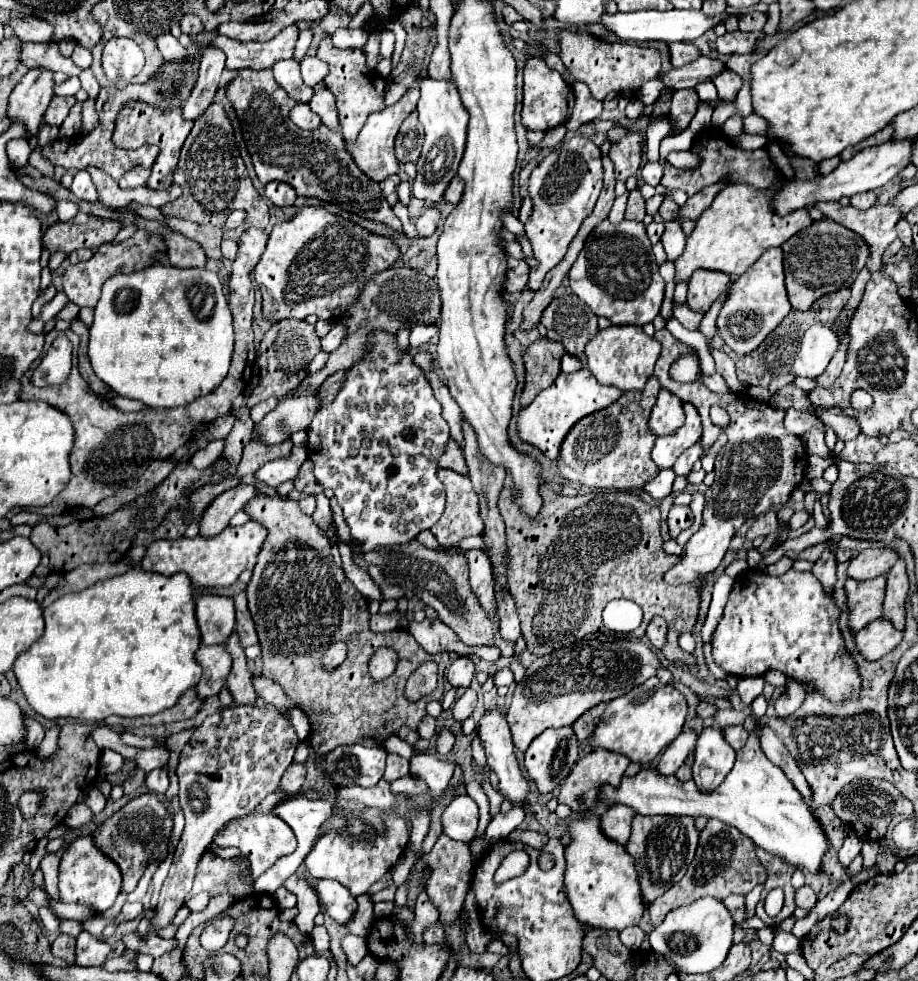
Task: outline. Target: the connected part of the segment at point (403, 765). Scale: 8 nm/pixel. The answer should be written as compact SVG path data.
M388 754L388 764L386 764L386 772L384 772L384 780L386 782L392 782L396 778L402 778L402 776L408 776L410 770L408 770L408 760L398 756L398 754Z

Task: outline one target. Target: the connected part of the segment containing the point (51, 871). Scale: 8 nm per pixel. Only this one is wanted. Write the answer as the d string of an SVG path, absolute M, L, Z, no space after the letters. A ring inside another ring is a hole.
M63 844L59 851L55 854L47 854L40 863L40 868L44 875L45 890L55 900L59 900L58 895L58 867L62 854L68 846Z

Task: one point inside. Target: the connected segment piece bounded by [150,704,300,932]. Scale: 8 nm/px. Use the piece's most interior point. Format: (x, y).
(235, 758)

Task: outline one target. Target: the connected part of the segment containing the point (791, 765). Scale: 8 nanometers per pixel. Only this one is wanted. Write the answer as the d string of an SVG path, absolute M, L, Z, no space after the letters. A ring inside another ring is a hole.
M762 726L762 736L760 736L760 742L762 742L762 750L764 754L768 756L768 760L772 760L778 768L782 768L782 772L786 774L786 778L794 784L794 788L802 794L804 802L810 804L810 790L808 790L808 782L806 778L802 776L800 768L796 766L794 758L788 754L786 746L778 740L778 736L774 734L774 730L770 726Z

